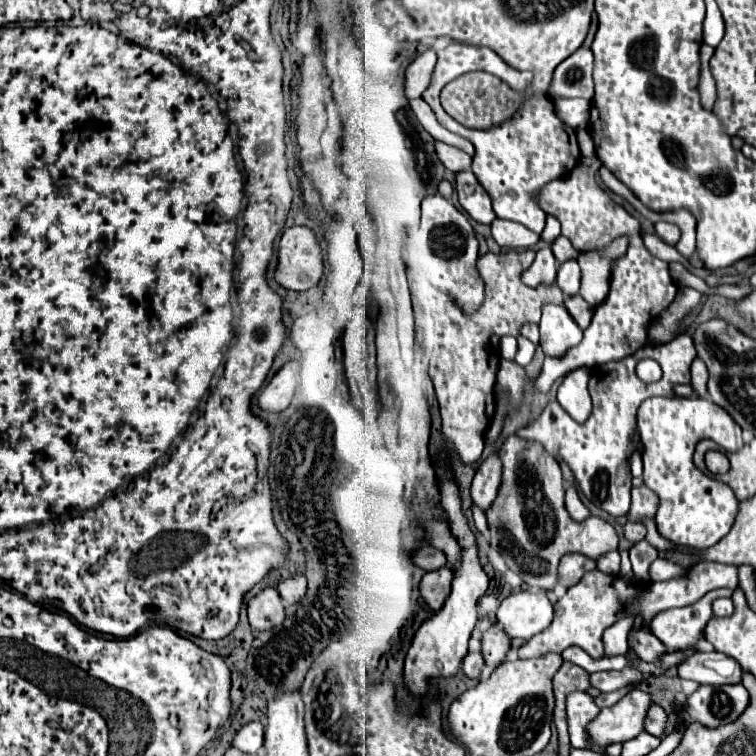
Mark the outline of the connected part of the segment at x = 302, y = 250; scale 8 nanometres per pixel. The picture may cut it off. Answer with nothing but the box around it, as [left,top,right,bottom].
[275,226,323,292]

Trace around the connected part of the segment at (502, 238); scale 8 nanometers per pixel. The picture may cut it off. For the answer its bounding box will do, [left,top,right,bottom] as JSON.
[491,218,539,248]

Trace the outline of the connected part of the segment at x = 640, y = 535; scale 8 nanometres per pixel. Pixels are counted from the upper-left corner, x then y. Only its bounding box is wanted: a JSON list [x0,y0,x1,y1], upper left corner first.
[623,522,645,542]

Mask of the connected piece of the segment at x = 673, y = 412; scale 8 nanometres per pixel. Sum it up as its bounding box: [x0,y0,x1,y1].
[637,398,743,550]

